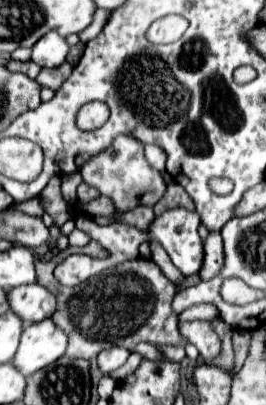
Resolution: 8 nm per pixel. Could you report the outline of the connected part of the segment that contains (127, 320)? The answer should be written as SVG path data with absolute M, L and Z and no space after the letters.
M72 250L56 254L50 262L38 260L38 282L56 292L58 310L52 320L68 334L70 344L66 356L94 360L100 350L122 346L134 350L140 342L152 346L180 346L186 348L190 342L178 332L178 314L172 310L172 298L178 288L162 274L156 262L136 258L108 268L102 274L92 276L80 286L60 286L54 278L54 268Z

